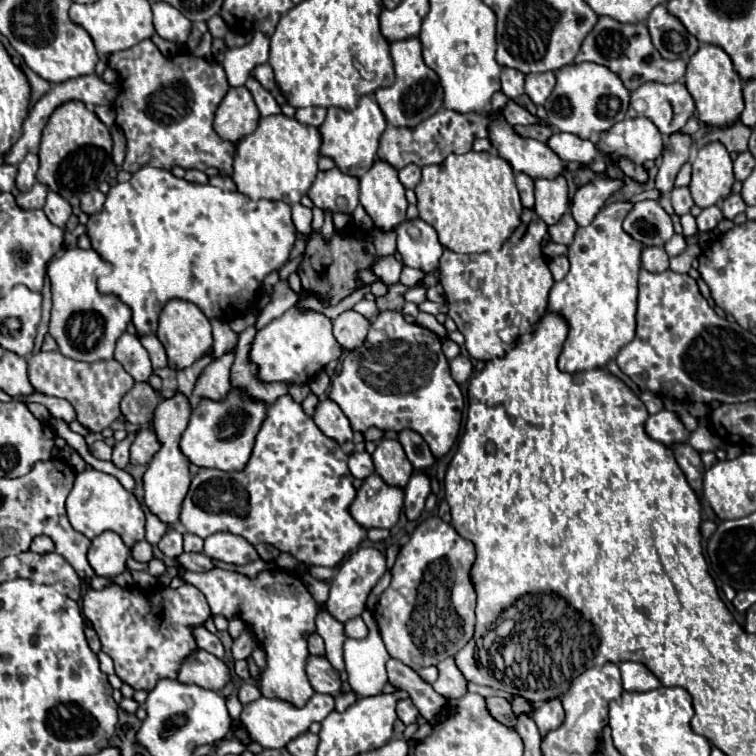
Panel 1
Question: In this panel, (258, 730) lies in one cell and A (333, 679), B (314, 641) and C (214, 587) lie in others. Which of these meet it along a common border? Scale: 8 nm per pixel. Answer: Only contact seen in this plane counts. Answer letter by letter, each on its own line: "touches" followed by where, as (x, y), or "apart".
A: touches (325, 693)
B: apart
C: touches (289, 702)

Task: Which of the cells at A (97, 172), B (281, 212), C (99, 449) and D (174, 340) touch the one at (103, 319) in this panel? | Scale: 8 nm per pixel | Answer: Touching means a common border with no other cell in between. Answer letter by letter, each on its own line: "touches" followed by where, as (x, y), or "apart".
A: apart
B: touches (107, 275)
C: apart
D: apart

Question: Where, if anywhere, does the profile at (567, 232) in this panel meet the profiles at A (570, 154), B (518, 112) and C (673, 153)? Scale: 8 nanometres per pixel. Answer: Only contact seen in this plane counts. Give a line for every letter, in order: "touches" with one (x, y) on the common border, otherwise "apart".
A: apart
B: apart
C: apart

